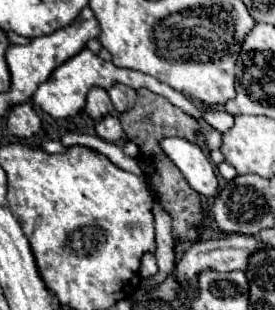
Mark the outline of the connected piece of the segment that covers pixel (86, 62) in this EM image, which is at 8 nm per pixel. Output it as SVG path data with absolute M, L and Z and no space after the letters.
M88 48L82 50L82 52L78 52L78 54L72 56L70 60L66 60L62 66L58 66L58 68L50 74L50 78L38 86L38 90L36 90L34 96L32 96L32 102L34 102L34 106L40 106L46 114L50 114L52 118L70 118L70 116L76 116L76 114L80 113L80 110L84 108L88 90L90 90L92 86L104 86L104 88L108 90L108 88L110 88L112 84L116 84L116 82L122 82L122 84L132 86L132 88L136 88L136 90L144 86L144 88L148 88L148 90L152 90L152 92L156 92L156 94L168 98L170 103L180 108L185 113L197 119L206 120L206 122L208 122L214 130L218 130L218 132L226 132L226 130L232 126L232 122L234 122L234 116L228 114L226 110L216 110L216 112L214 112L214 110L208 110L208 112L201 112L183 94L172 90L168 84L162 84L162 82L158 82L156 78L148 76L148 74L140 74L140 72L136 72L136 70L118 68L118 66L114 66L112 62L104 62L102 58L98 58L96 54L92 54Z

